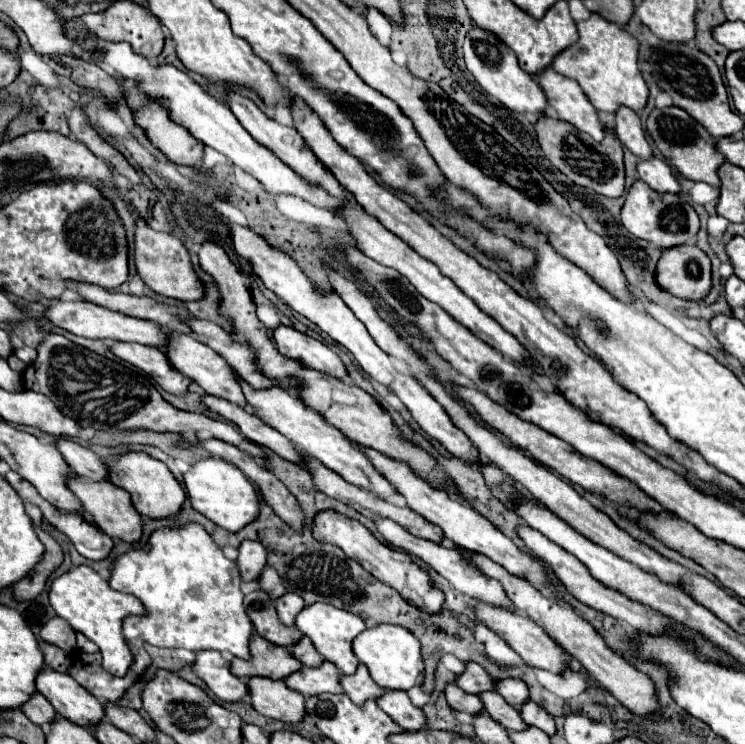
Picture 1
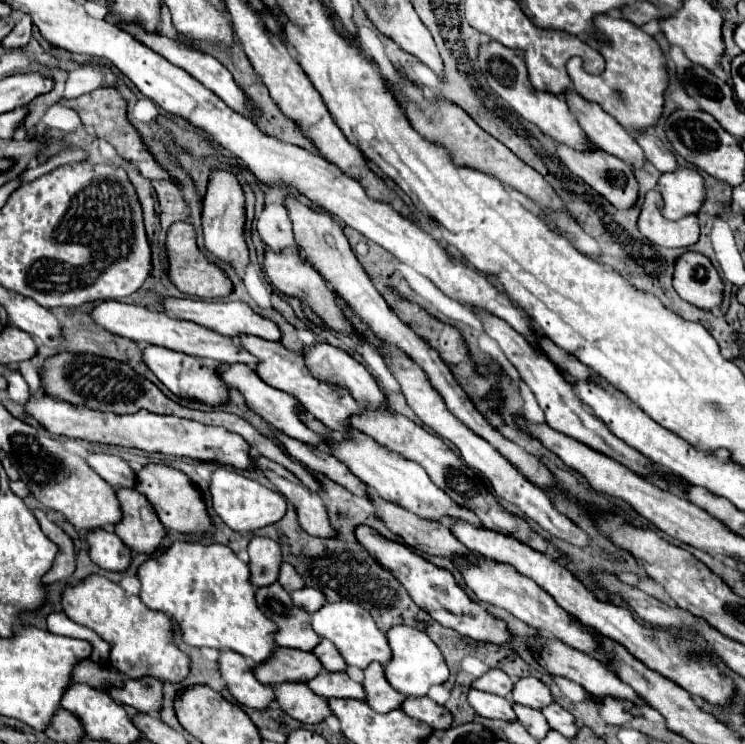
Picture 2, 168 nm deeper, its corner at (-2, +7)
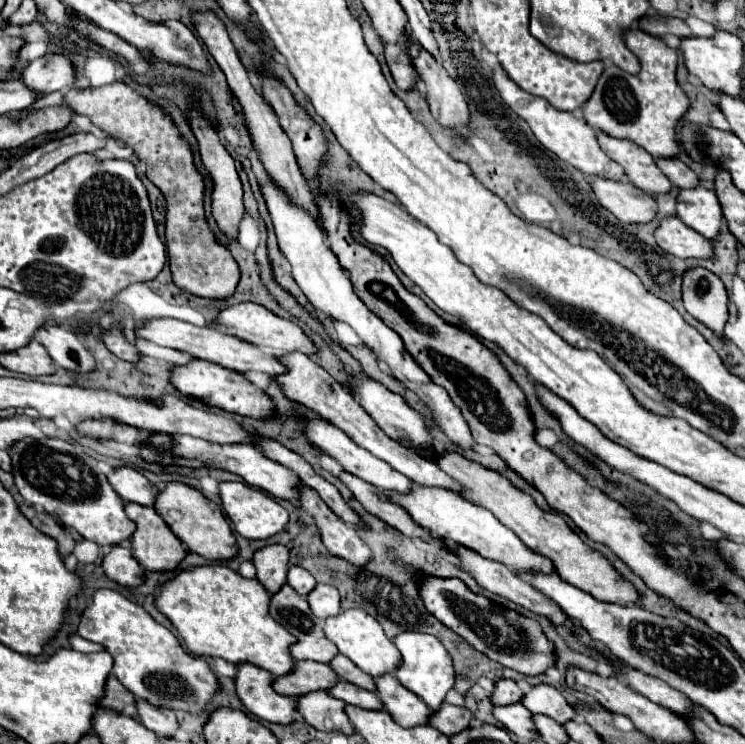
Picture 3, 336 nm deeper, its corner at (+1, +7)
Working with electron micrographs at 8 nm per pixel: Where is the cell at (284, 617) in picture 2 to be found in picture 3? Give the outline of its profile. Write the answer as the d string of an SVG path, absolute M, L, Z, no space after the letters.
M283 585L279 593L275 593L271 597L271 615L275 621L279 621L289 633L295 633L295 637L299 637L297 645L291 647L291 653L297 661L317 661L317 663L329 663L339 651L335 649L335 645L331 645L331 641L325 637L323 627L313 613L311 607L307 605L307 599L299 593L295 593L295 589L291 589L291 585Z

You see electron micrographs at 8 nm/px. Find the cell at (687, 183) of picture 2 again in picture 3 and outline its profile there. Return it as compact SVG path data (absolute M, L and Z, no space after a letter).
M705 187L681 189L677 199L677 215L679 219L707 237L709 241L717 241L723 223L723 211L715 191Z

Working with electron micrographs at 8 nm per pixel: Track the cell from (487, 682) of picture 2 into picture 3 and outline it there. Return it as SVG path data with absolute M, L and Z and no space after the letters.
M499 679L495 685L497 687L493 693L493 705L513 705L513 703L519 703L521 697L525 695L511 679Z

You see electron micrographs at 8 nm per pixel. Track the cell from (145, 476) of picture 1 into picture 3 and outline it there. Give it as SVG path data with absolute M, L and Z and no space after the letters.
M167 483L165 491L159 493L155 511L167 521L171 531L187 545L189 551L211 559L211 561L229 561L239 555L239 547L235 541L235 535L221 511L221 507L213 501L209 501L203 493L199 493L193 487L187 487L183 483Z

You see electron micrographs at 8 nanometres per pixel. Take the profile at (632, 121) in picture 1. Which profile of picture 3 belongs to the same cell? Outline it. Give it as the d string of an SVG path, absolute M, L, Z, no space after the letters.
M659 159L657 165L669 177L669 181L679 189L693 189L699 185L697 173L679 159Z

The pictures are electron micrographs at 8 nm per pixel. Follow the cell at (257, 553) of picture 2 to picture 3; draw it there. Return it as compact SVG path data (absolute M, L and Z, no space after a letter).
M269 545L255 551L253 563L257 567L257 579L269 593L277 593L287 583L289 553L285 545Z

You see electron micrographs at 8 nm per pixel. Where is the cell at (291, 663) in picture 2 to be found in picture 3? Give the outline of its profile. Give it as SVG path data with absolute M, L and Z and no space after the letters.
M299 661L295 671L275 681L275 691L289 697L303 697L313 691L327 691L339 681L339 675L323 663Z

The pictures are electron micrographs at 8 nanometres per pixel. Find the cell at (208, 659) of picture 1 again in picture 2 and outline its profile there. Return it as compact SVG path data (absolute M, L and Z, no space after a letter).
M220 651L218 657L218 669L222 679L228 685L230 695L252 709L266 709L270 701L274 699L272 687L262 685L250 667L250 661L242 657L240 653L230 653L230 651Z

